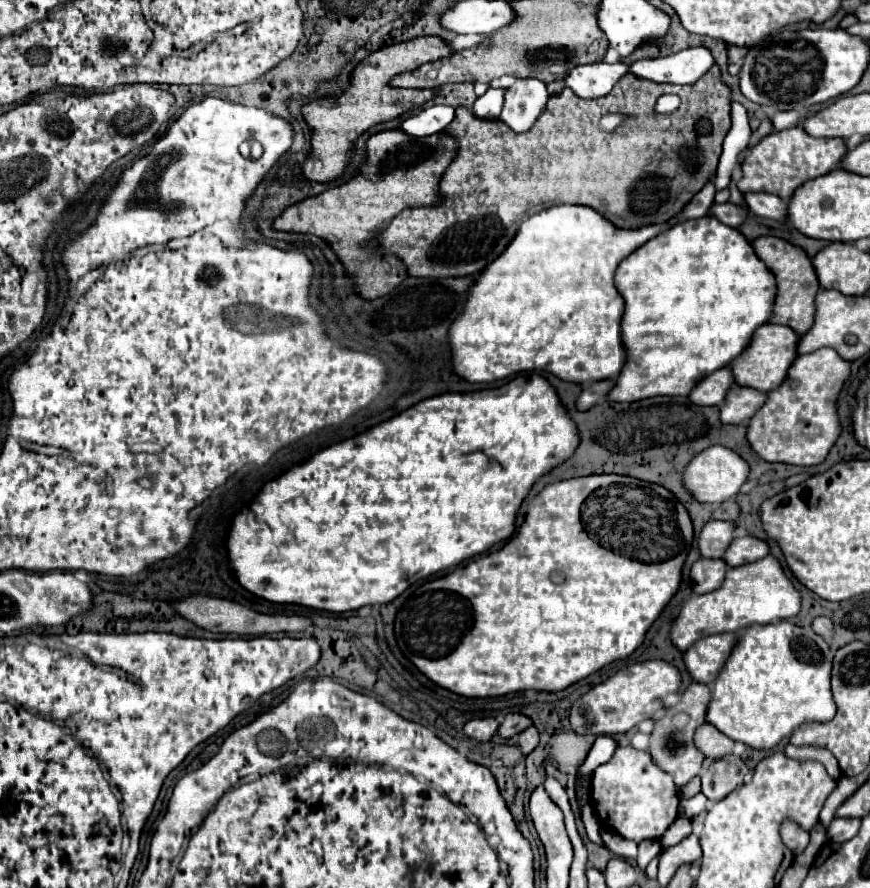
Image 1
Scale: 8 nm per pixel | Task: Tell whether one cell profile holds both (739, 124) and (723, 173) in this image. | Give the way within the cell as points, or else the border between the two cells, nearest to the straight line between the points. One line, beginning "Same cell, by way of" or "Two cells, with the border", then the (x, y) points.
Same cell, by way of (731, 149)

